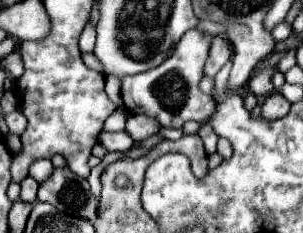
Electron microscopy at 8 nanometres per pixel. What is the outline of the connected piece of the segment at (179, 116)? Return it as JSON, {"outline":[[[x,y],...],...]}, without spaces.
{"outline":[[[188,30],[182,40],[174,46],[172,54],[156,66],[154,70],[126,76],[122,80],[122,100],[130,114],[146,114],[156,118],[164,128],[182,128],[184,122],[196,120],[206,122],[214,110],[214,100],[210,94],[202,94],[198,90],[198,82],[202,80],[202,68],[208,56],[210,38],[200,34],[198,30]]]}

